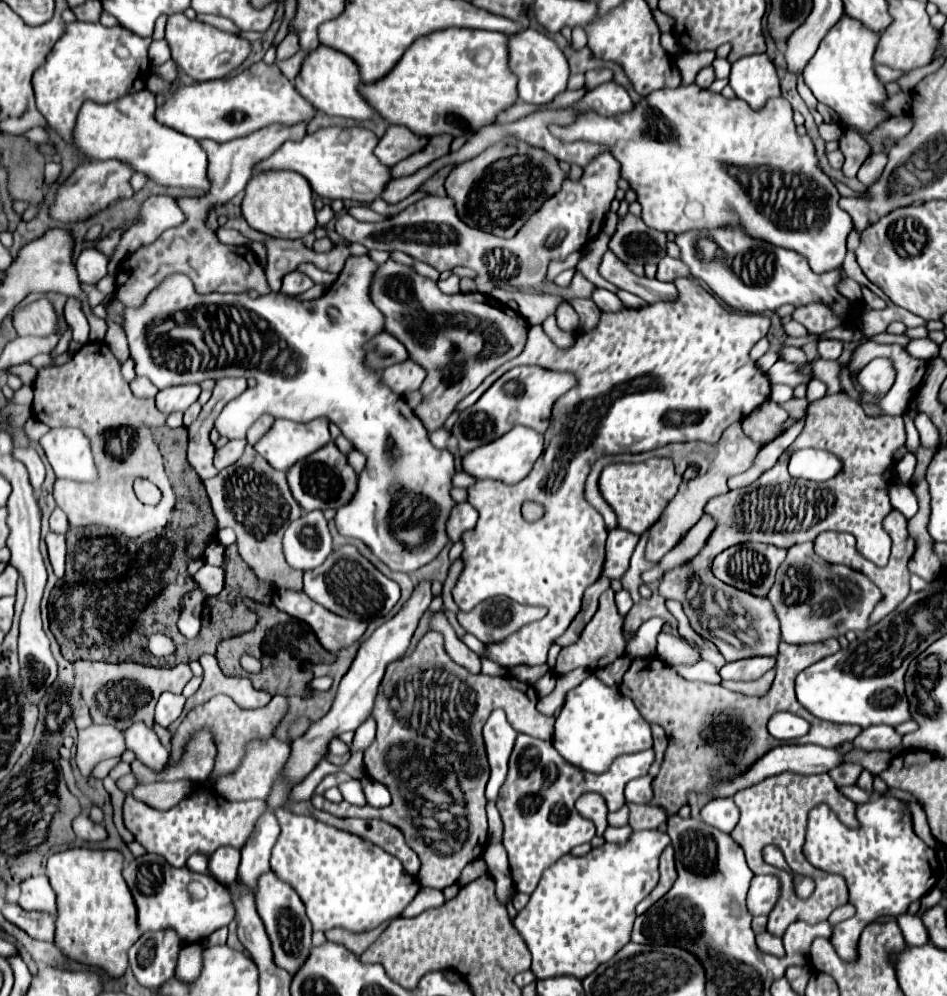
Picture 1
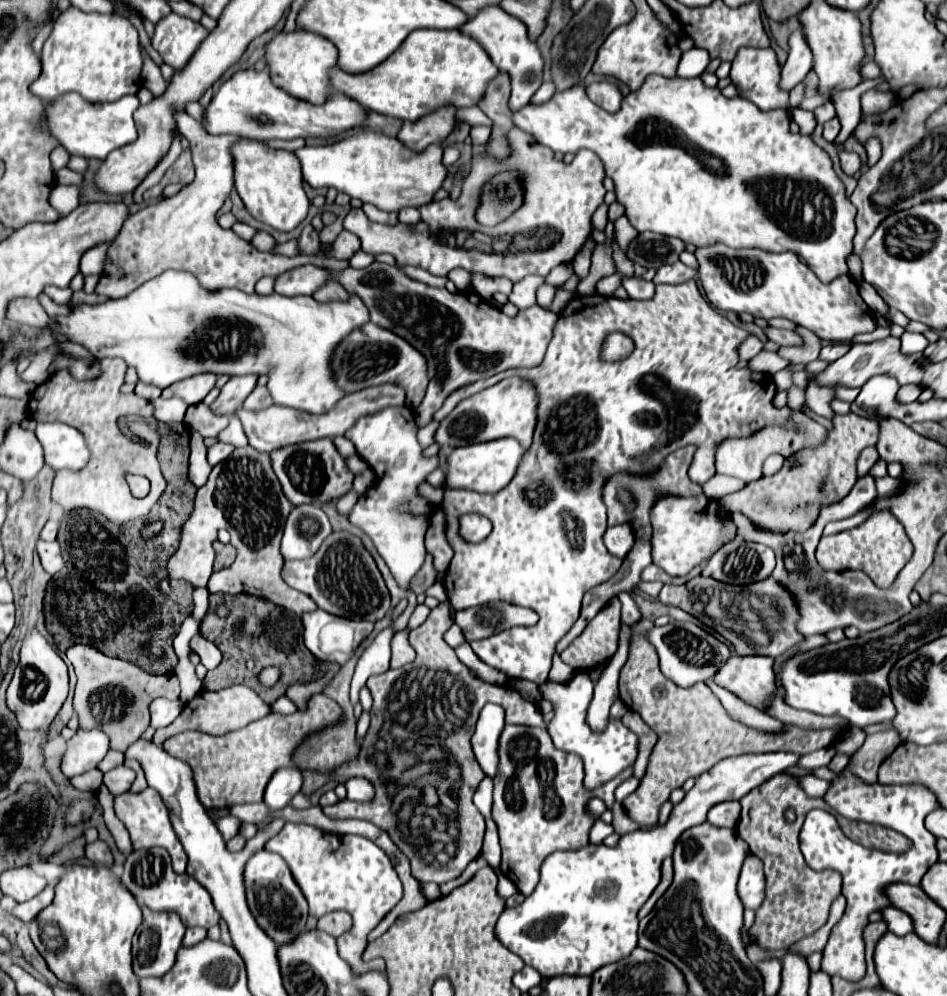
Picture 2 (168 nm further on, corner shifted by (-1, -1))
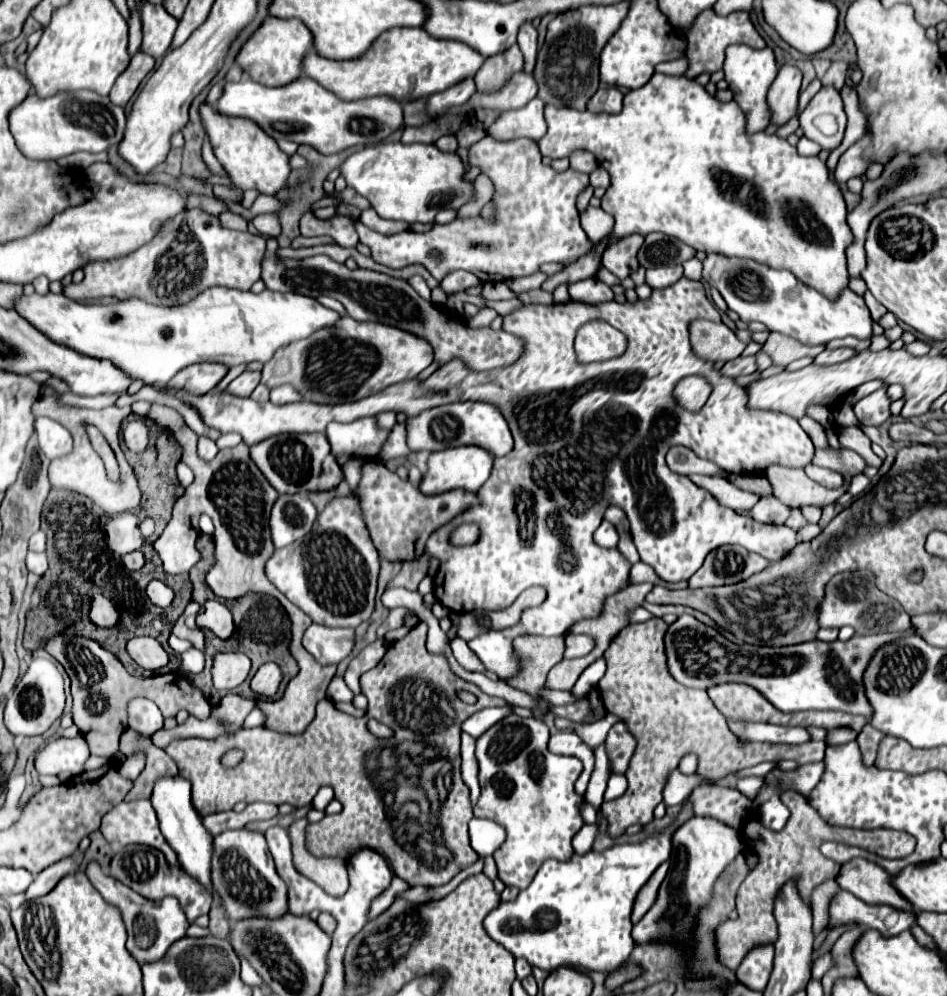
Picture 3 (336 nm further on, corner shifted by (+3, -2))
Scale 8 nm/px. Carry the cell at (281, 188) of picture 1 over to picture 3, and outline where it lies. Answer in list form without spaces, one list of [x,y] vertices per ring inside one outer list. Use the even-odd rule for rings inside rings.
[[[208,104],[200,106],[200,116],[218,162],[228,172],[232,184],[238,190],[242,192],[256,190],[258,194],[276,194],[266,190],[284,190],[288,186],[290,158],[278,148],[276,140],[266,136],[262,128],[256,128],[256,124],[252,124],[250,120],[216,116],[216,110]]]

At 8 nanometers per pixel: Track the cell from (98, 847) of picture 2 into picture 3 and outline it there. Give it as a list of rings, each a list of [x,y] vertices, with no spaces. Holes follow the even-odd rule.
[[[92,860],[86,868],[86,874],[90,878],[90,882],[96,886],[96,890],[104,896],[106,902],[114,904],[116,908],[120,908],[122,918],[126,922],[126,930],[128,930],[128,942],[126,948],[128,952],[134,956],[134,960],[138,964],[148,964],[148,962],[158,962],[168,948],[180,940],[186,934],[186,928],[190,926],[184,912],[180,912],[176,900],[172,900],[170,896],[160,900],[160,902],[152,902],[152,900],[144,900],[140,894],[132,892],[128,886],[120,884],[118,880],[114,880],[112,876],[106,876],[100,868],[100,864],[96,860]]]

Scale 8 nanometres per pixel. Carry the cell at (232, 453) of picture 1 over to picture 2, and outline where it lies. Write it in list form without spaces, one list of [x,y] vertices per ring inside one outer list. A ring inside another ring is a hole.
[[[218,441],[218,443],[214,443],[214,445],[208,447],[208,463],[210,463],[210,465],[216,465],[216,463],[224,461],[232,451],[234,451],[232,445]]]

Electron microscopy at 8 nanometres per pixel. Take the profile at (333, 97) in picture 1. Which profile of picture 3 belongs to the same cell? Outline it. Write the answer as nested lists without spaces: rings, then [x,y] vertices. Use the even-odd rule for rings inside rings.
[[[270,16],[242,46],[236,62],[244,72],[264,86],[286,86],[300,78],[304,56],[314,50],[314,36],[300,20],[280,20]]]

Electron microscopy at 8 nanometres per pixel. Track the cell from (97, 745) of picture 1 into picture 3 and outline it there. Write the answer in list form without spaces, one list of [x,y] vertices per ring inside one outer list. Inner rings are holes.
[[[84,736],[58,738],[38,752],[36,770],[38,774],[70,772],[72,776],[78,776],[84,772],[84,764],[88,756],[90,756],[90,748]]]

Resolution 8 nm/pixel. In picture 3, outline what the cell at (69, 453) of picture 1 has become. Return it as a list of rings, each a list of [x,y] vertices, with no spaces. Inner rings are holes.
[[[36,418],[34,428],[36,428],[36,434],[38,434],[40,450],[50,460],[68,456],[72,452],[72,436],[62,424],[58,424],[50,418]]]

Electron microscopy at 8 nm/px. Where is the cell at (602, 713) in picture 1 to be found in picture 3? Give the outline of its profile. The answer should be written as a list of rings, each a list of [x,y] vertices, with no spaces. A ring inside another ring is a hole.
[[[558,732],[554,736],[550,736],[550,744],[548,744],[550,752],[554,754],[564,754],[564,756],[576,756],[580,758],[580,762],[584,764],[584,770],[576,782],[576,792],[580,796],[584,796],[592,770],[594,770],[594,752],[592,748],[586,746],[586,742],[576,734],[576,732]]]

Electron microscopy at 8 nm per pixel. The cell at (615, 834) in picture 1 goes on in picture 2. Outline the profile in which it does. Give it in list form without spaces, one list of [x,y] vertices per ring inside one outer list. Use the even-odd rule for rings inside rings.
[[[596,821],[594,825],[592,825],[592,831],[590,831],[590,843],[594,843],[594,845],[600,845],[608,835],[612,835],[614,833],[614,829],[612,829],[612,825],[608,825],[608,823],[604,823],[604,821]]]

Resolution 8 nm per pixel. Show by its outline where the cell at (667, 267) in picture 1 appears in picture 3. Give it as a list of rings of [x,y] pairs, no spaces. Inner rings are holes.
[[[660,266],[646,270],[646,284],[650,288],[668,288],[682,278],[682,266]]]

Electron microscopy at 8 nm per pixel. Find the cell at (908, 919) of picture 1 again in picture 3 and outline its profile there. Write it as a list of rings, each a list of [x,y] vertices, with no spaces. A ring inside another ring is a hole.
[[[840,890],[836,894],[836,900],[832,900],[830,912],[832,912],[830,926],[840,926],[844,922],[858,922],[866,928],[878,930],[888,938],[908,930],[914,924],[914,914],[910,912],[896,912],[896,908],[884,904],[876,906],[866,904],[844,890]]]

